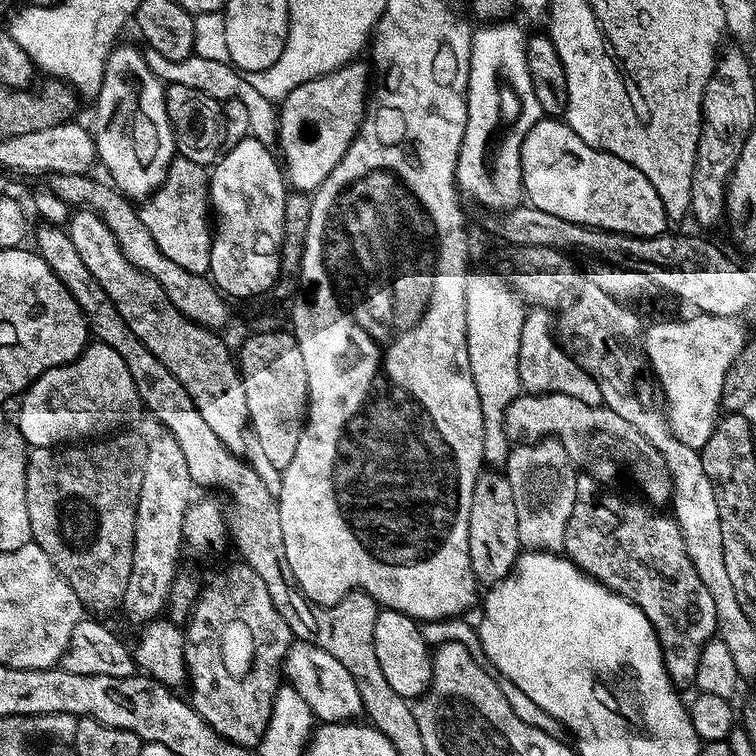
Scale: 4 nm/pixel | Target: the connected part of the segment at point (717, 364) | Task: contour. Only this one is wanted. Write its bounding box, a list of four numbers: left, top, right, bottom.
[642,314,746,450]

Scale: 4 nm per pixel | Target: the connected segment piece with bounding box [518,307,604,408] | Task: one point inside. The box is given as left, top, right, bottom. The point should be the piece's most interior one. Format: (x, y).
(543, 366)

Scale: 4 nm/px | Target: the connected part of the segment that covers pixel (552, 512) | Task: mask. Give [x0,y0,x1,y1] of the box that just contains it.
[506,438,578,553]

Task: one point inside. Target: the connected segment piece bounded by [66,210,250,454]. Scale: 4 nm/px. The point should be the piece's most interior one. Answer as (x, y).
(194, 354)

